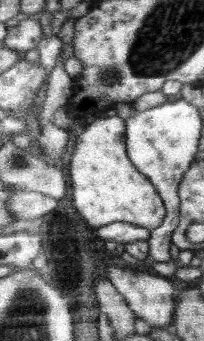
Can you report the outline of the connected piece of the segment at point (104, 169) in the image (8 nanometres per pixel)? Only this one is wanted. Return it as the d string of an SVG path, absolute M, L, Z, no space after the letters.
M106 115L85 126L85 131L76 139L75 151L73 151L71 165L69 165L69 175L71 175L73 188L73 203L87 221L87 225L93 225L98 229L103 225L114 223L114 221L122 221L145 227L152 232L162 226L165 221L166 206L161 193L146 175L135 168L126 151L126 123L121 117Z

